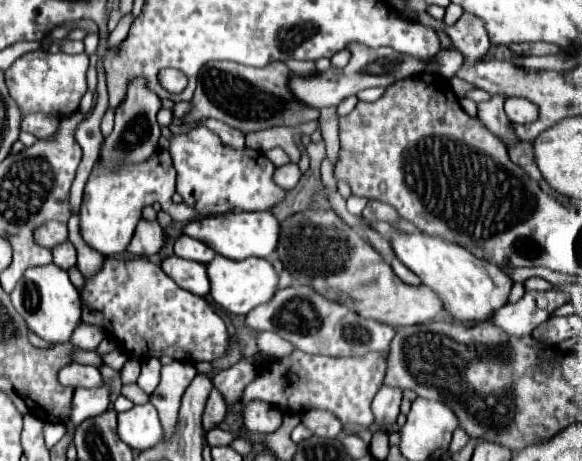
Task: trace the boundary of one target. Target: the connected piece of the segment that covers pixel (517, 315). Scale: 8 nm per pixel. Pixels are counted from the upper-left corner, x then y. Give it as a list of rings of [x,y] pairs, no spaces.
[[[558,289],[526,291],[518,303],[508,303],[496,311],[492,323],[514,337],[530,335],[534,327],[544,323],[564,303],[566,297]]]

